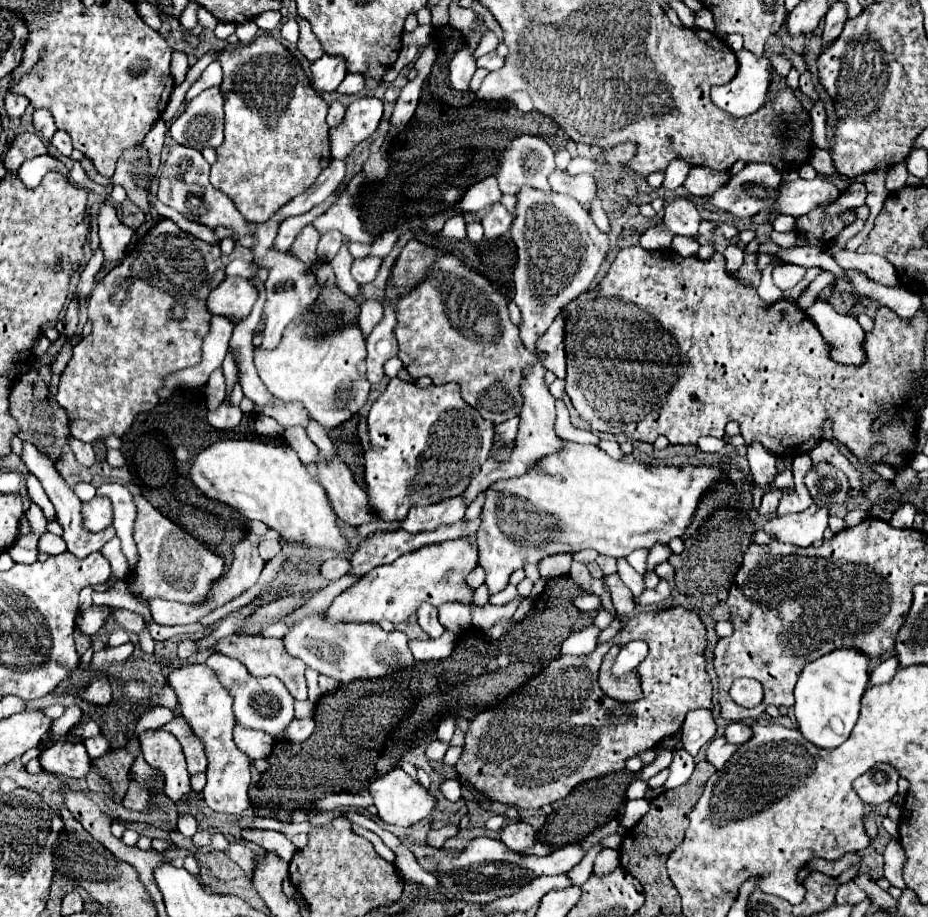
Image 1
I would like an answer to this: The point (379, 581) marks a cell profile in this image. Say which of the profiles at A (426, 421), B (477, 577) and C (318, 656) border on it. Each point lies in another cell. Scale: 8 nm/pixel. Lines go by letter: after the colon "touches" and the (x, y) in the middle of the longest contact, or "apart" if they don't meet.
A: apart
B: touches (466, 577)
C: touches (348, 621)

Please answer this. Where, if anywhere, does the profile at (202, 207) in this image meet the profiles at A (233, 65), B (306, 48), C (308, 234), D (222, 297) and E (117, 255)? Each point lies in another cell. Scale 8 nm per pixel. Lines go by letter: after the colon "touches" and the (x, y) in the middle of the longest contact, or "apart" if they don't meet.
A: touches (226, 196)
B: apart
C: apart
D: apart
E: apart

